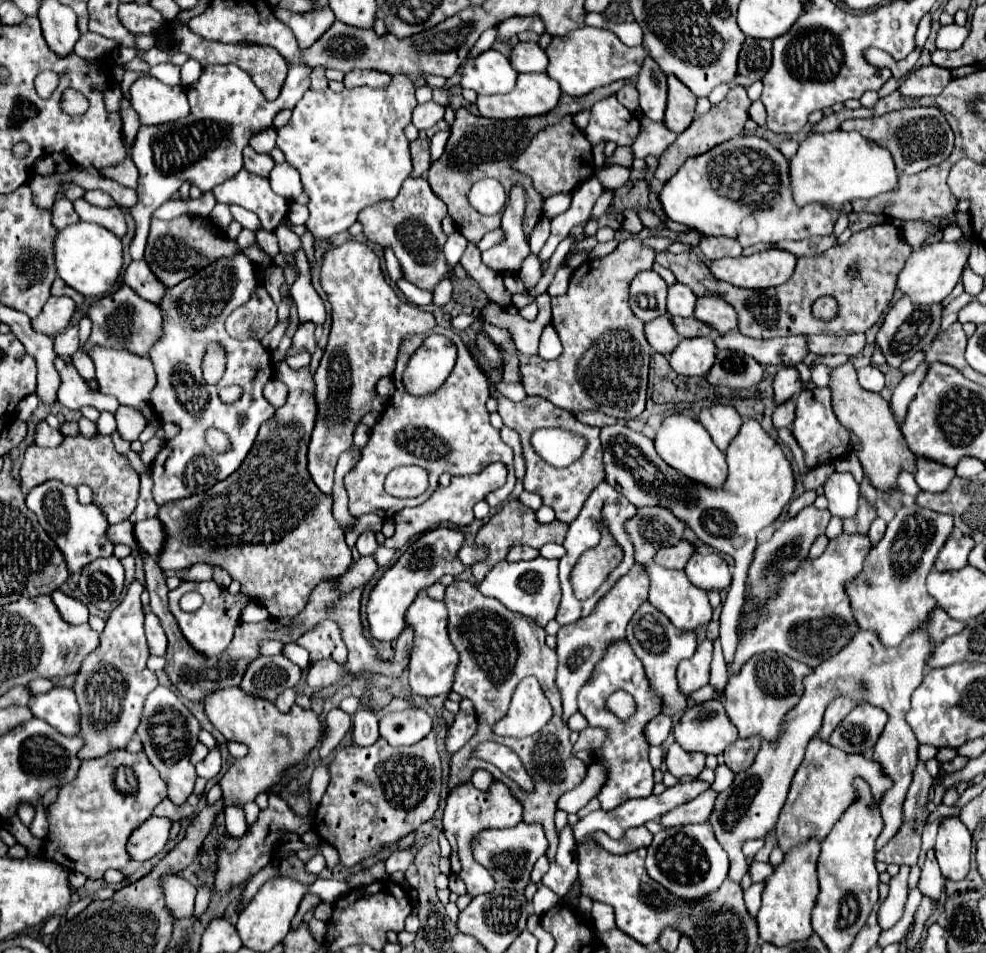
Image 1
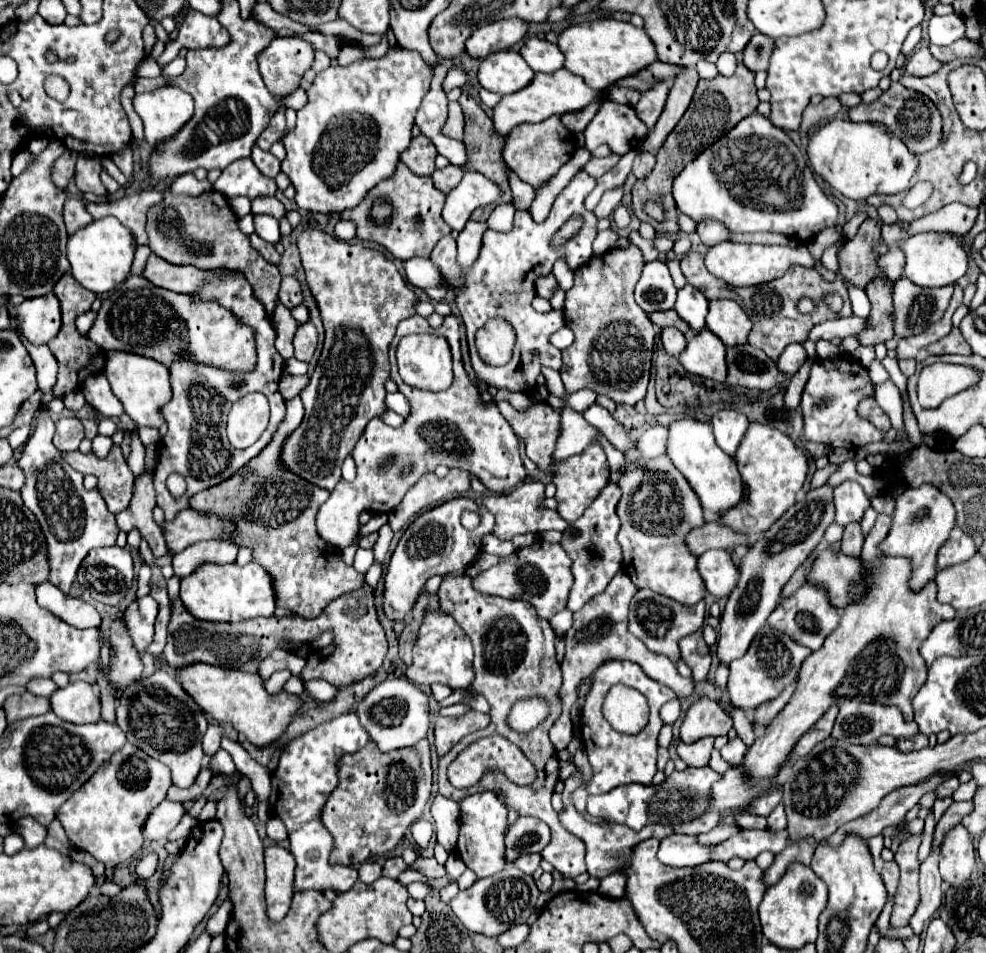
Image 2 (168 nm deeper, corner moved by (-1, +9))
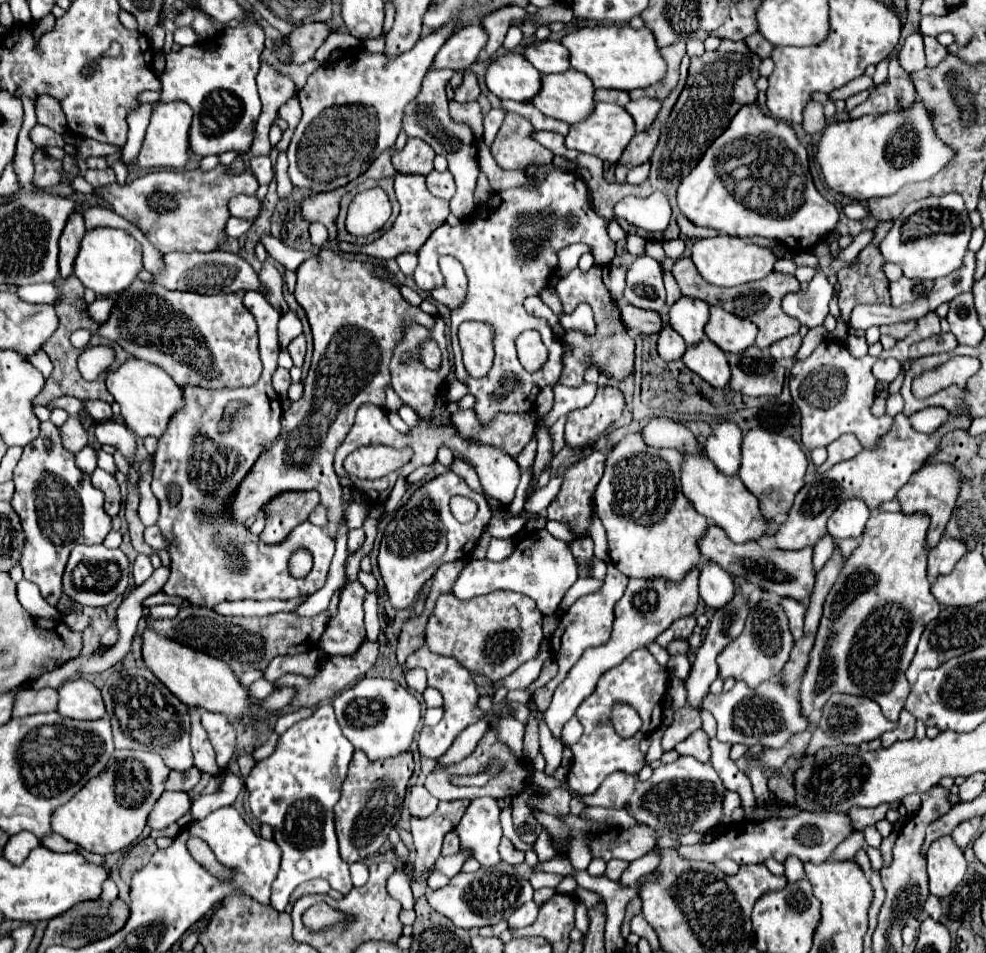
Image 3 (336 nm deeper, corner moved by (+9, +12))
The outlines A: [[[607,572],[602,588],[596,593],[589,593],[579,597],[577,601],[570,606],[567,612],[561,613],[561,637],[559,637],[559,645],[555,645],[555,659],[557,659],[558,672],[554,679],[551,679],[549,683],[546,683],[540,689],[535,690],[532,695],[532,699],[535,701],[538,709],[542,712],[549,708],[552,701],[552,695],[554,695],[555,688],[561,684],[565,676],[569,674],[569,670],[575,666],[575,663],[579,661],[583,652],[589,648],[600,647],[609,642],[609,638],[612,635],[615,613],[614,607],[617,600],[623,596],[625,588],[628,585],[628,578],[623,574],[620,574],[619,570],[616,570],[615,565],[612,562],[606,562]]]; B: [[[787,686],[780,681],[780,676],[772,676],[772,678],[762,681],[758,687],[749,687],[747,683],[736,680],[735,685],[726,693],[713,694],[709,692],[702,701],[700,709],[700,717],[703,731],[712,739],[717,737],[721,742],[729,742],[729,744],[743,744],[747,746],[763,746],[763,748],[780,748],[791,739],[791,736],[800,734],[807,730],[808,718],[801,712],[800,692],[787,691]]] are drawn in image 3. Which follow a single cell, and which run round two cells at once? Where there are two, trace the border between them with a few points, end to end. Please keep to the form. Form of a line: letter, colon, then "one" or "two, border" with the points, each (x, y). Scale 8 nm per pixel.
A: one
B: two, border (701, 708), (704, 707), (715, 719), (716, 736)

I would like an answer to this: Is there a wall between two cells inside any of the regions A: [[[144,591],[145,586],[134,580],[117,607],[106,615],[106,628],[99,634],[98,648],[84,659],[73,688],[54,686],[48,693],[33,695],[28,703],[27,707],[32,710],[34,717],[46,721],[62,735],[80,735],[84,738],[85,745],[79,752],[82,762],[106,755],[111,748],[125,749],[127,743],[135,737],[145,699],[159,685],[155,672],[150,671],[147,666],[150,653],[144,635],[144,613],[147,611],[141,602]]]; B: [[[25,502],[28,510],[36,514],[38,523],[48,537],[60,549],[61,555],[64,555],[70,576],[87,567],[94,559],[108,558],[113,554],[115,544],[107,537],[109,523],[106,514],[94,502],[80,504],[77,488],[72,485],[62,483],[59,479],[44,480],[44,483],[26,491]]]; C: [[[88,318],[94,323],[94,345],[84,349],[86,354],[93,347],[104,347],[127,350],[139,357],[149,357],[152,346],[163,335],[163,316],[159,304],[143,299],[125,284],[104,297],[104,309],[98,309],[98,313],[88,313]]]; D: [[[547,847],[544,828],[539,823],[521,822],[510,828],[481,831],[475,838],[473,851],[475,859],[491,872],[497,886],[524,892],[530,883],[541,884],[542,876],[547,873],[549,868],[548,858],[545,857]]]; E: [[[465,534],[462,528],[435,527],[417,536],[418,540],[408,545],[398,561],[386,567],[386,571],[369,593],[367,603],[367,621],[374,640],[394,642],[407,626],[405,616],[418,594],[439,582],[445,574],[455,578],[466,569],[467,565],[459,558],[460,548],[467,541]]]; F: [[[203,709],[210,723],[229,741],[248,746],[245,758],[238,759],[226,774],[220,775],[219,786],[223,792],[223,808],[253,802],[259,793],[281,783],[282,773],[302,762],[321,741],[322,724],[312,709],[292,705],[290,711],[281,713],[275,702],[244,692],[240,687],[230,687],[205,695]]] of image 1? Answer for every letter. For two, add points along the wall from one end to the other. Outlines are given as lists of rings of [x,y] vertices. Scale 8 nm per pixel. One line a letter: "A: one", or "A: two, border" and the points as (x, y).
A: two, border (73, 688), (72, 690), (80, 709), (79, 734)
B: one
C: one
D: two, border (544, 856), (531, 868), (530, 880), (532, 882)
E: one
F: one

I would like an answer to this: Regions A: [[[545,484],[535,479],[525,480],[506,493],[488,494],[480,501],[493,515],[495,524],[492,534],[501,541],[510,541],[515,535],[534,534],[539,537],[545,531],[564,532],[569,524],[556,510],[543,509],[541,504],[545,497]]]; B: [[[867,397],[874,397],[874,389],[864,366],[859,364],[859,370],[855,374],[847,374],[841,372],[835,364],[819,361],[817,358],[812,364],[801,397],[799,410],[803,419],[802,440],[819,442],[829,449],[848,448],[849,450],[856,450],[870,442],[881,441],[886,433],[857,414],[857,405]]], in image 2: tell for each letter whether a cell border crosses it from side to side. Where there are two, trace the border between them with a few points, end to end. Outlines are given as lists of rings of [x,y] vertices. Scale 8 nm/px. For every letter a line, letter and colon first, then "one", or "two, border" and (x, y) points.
A: one
B: one

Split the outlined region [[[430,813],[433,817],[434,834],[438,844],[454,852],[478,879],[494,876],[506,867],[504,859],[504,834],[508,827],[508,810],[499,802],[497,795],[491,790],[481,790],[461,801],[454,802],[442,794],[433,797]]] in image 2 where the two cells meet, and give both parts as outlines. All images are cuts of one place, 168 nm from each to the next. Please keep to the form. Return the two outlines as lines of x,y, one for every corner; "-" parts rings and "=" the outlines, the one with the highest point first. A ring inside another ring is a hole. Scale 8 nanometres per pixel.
481,790
470,796
464,796
457,802
460,810
460,830
455,847
458,856
478,879
494,876
506,867
504,859
504,834
508,827
508,810
499,802
497,795
491,790
=
442,794
433,797
430,805
430,813
433,817
434,834
438,844
444,846
451,853
455,847
460,830
460,810
457,802
445,798

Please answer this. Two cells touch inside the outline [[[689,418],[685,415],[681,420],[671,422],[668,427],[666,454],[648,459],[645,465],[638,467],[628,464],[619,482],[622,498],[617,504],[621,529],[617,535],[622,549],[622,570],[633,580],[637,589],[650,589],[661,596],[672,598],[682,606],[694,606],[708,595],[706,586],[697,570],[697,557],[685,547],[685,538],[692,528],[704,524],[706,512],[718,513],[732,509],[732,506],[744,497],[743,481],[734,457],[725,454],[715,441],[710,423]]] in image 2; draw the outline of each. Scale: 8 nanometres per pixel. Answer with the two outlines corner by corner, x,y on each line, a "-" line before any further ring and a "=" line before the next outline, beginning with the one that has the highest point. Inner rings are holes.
685,415
683,419
669,424
666,456
693,488
702,509
707,513
711,510
713,517
716,517
718,513
732,509
732,506
741,501
744,487
734,457
728,456
717,446
710,423
700,419
695,420
=
666,454
648,459
645,465
638,467
628,464
619,482
622,498
617,504
618,518
621,519
621,529
617,535
622,549
622,570
633,580
637,589
650,589
661,596
672,598
682,606
694,606
708,595
706,586
697,570
697,557
685,547
685,538
692,528
704,524
706,515
693,488
686,482
681,472
675,469
673,462

